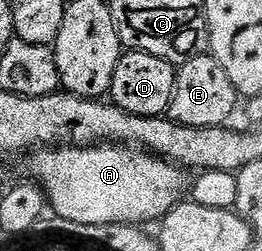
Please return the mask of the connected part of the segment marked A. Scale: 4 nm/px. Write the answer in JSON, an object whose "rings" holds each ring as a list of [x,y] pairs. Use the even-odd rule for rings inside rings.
{"rings":[[[99,144],[97,146],[60,146],[57,148],[38,148],[29,155],[30,158],[30,174],[35,183],[40,184],[41,189],[46,195],[46,200],[49,209],[53,211],[59,218],[66,221],[75,222],[76,224],[150,224],[155,220],[165,218],[167,212],[184,198],[184,186],[182,190],[182,174],[183,171],[179,167],[169,163],[164,158],[159,158],[158,155],[149,153],[141,148],[135,148],[125,144]]]}

